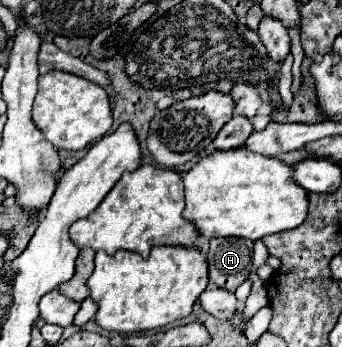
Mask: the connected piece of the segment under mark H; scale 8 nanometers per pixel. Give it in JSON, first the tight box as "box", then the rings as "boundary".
{"box":[207,238,253,292],"boundary":[[[213,238],[209,242],[209,252],[207,252],[209,278],[219,288],[235,292],[237,286],[249,278],[251,254],[253,254],[251,240]]]}

